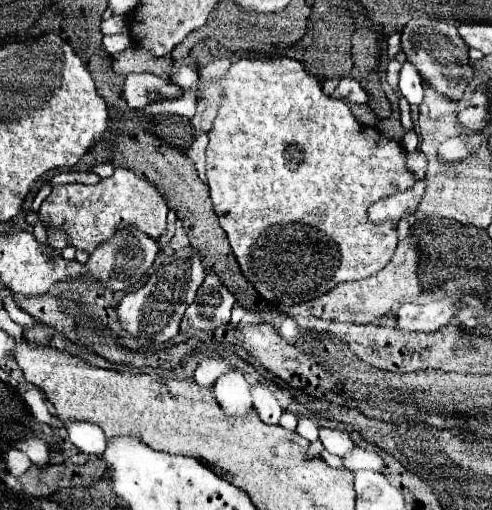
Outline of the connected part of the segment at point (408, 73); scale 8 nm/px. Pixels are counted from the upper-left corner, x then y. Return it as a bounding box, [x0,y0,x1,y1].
[399,60,425,104]

